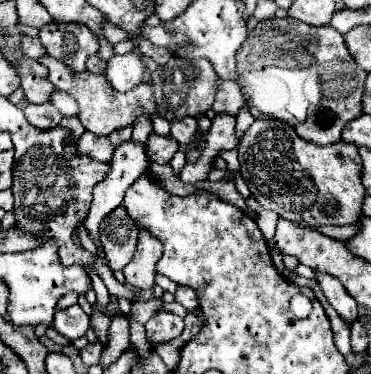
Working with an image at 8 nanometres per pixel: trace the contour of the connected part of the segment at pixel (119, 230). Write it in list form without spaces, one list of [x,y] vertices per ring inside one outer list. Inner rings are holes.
[[[124,206],[116,208],[110,216],[106,216],[106,220],[102,220],[100,240],[112,272],[122,270],[132,260],[138,240],[138,226],[130,220]]]

